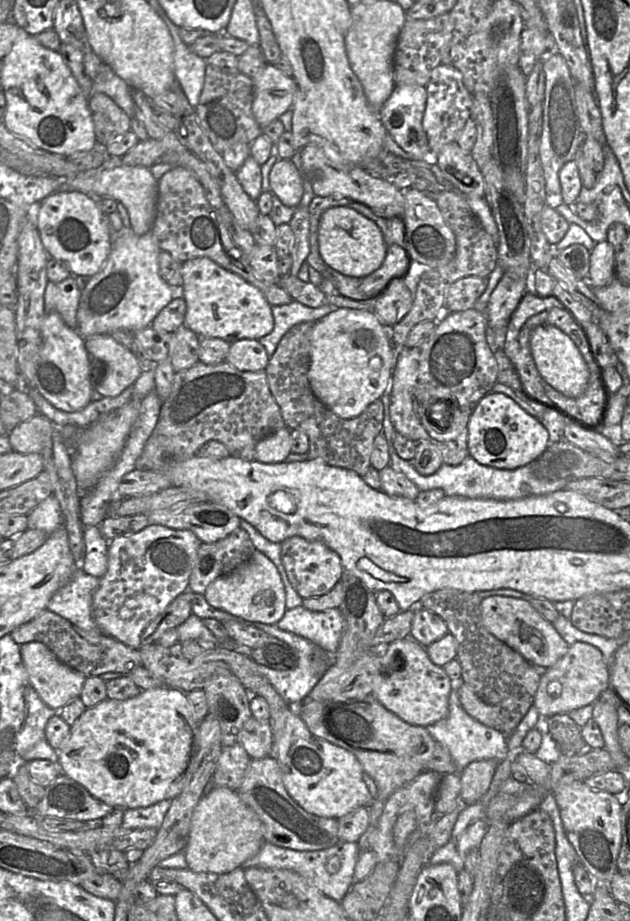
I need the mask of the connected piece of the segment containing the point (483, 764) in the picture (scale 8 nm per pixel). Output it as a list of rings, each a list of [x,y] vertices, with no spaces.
[[[477,760],[468,764],[460,773],[461,799],[465,804],[477,802],[488,791],[498,761]]]

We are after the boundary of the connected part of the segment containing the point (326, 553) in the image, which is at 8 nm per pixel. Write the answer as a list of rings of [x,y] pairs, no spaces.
[[[293,536],[281,543],[281,561],[293,589],[302,599],[327,594],[342,578],[344,569],[340,556],[323,542]]]

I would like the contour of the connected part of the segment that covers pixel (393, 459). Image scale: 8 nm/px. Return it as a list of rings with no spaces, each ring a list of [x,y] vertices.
[[[393,442],[388,448],[390,466],[396,471],[404,474],[411,480],[420,491],[441,489],[445,496],[456,496],[470,499],[494,499],[494,500],[516,500],[528,496],[540,496],[565,489],[569,480],[547,480],[537,478],[530,464],[514,470],[497,469],[479,464],[472,457],[467,456],[463,462],[456,466],[445,463],[432,475],[422,476],[417,472],[411,462],[403,460],[394,450]]]

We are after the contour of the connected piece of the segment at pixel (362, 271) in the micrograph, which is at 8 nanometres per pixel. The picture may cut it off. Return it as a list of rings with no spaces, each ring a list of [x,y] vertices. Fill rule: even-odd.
[[[347,206],[331,207],[320,217],[318,245],[323,261],[334,270],[349,277],[365,277],[383,263],[387,245],[375,222]]]

